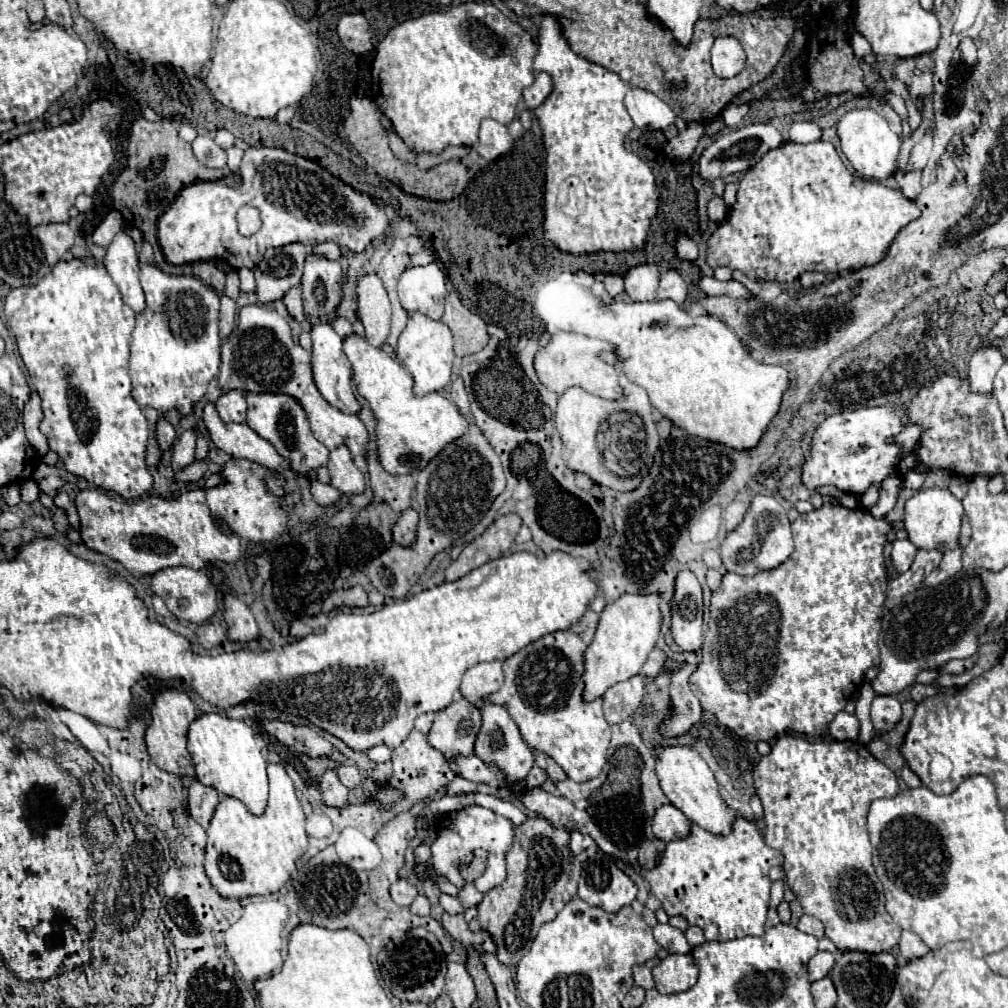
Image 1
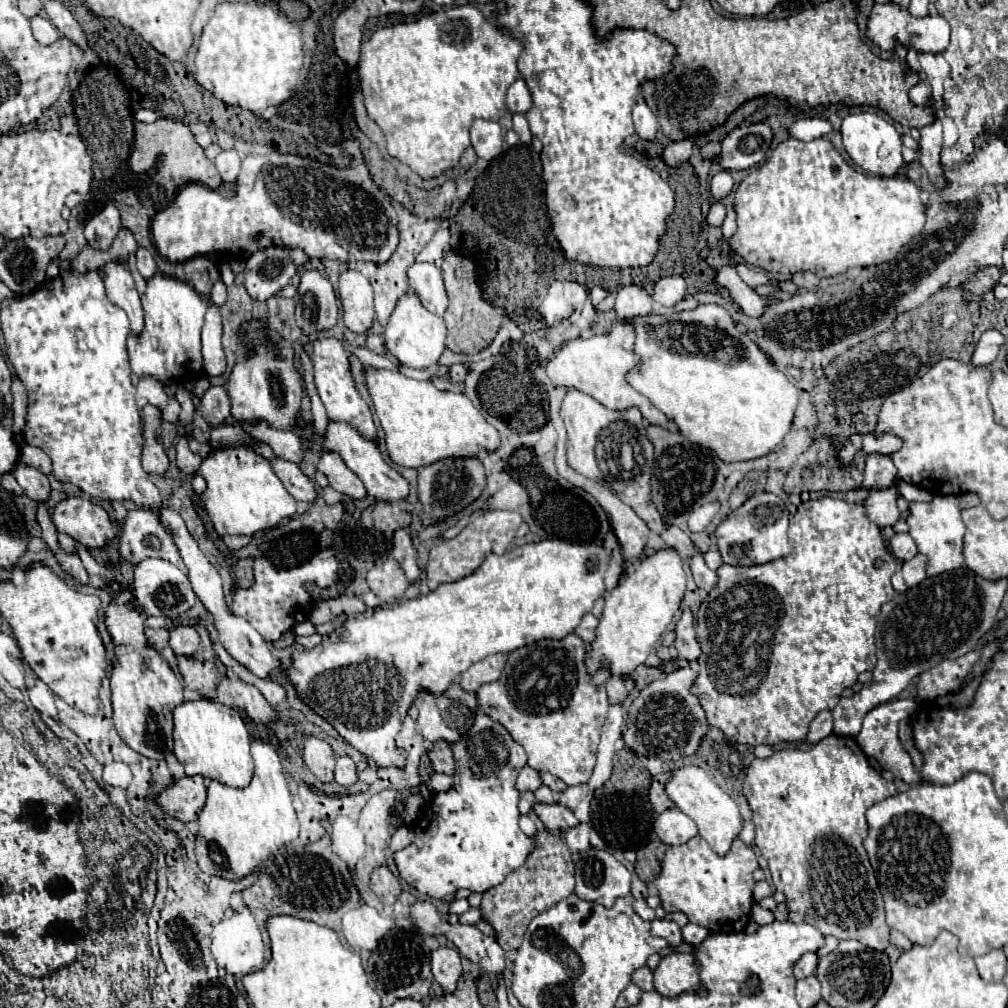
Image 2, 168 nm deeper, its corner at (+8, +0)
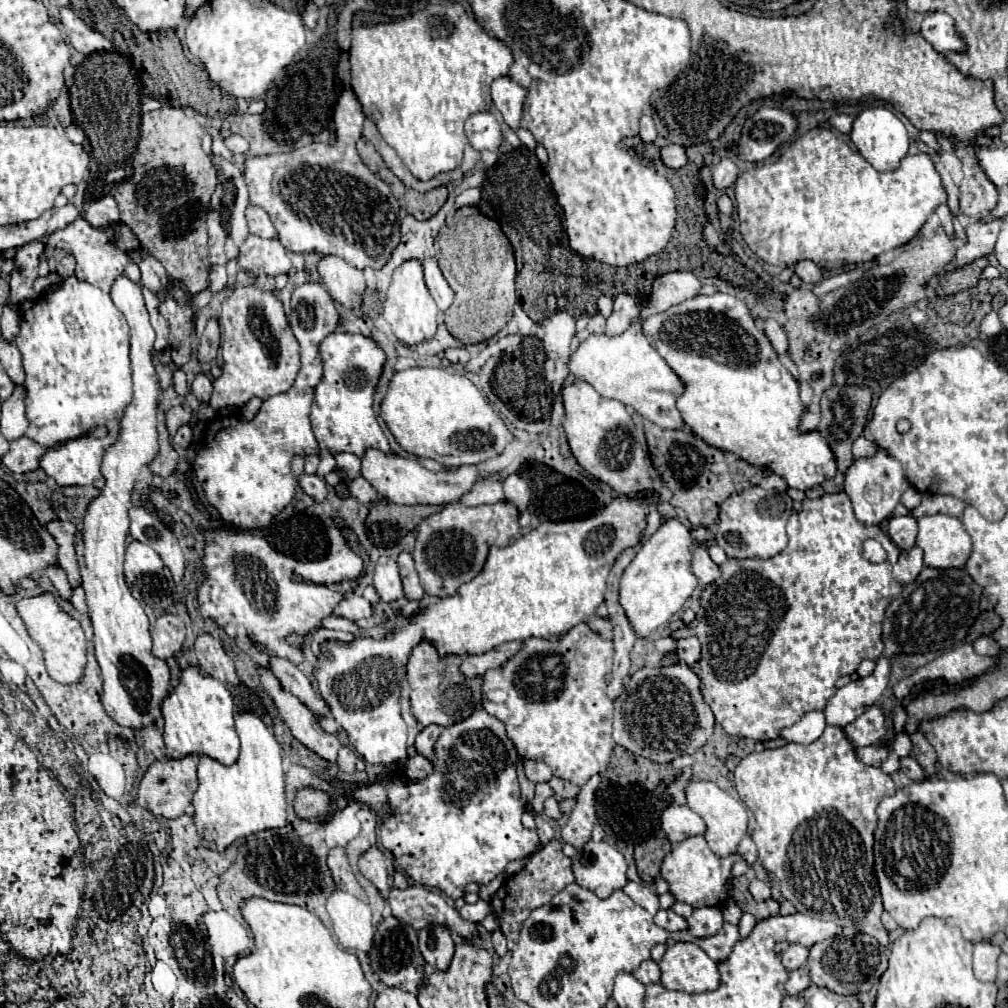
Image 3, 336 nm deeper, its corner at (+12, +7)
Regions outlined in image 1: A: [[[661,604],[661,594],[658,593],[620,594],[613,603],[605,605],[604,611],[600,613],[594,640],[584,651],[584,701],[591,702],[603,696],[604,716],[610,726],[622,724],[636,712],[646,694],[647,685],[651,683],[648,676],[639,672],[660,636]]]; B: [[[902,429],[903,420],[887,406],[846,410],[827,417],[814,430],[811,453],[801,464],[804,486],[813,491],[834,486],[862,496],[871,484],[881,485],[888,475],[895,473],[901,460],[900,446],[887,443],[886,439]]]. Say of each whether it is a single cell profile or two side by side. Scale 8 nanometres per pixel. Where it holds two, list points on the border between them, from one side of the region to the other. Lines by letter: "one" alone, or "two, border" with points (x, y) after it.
A: two, border (638, 674), (612, 684), (603, 693), (603, 696)
B: one

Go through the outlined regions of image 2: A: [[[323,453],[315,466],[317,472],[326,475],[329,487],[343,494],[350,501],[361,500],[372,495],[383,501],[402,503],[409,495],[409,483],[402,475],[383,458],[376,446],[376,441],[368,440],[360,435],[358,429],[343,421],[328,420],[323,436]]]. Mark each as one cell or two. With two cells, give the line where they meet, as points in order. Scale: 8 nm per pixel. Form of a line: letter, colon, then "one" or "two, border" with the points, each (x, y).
A: two, border (323, 450), (334, 451), (357, 476), (367, 494)

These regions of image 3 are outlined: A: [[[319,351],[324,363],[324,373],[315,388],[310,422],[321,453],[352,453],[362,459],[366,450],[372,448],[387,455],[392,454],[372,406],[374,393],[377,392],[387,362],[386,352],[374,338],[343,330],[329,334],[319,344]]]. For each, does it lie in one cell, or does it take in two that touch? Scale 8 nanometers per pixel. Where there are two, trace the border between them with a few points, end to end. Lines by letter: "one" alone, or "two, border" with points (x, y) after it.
A: one

